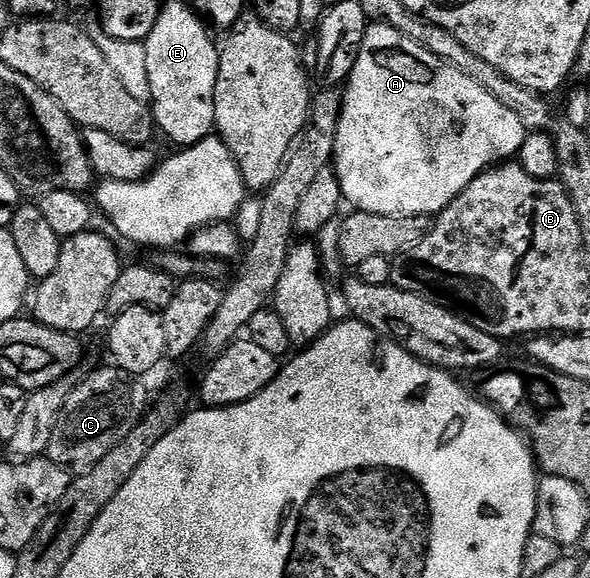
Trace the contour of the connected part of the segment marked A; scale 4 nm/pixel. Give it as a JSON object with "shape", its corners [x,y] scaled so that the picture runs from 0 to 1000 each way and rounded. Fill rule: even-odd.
{"shape":[[[636,36],[622,48],[619,71],[612,71],[612,92],[595,121],[595,135],[585,145],[581,194],[571,223],[564,287],[568,301],[575,306],[581,343],[590,353],[597,351],[593,355],[597,360],[625,369],[646,369],[647,372],[722,372],[736,375],[746,365],[753,365],[817,296],[878,270],[886,240],[893,232],[897,232],[895,221],[886,220],[883,209],[876,209],[876,196],[856,189],[856,182],[849,182],[849,175],[842,175],[842,168],[836,168],[822,154],[815,154],[815,147],[808,147],[808,140],[788,133],[788,126],[781,126],[747,99],[727,92],[727,85],[720,85],[707,71],[686,64],[686,57],[661,47],[658,40]]]}

